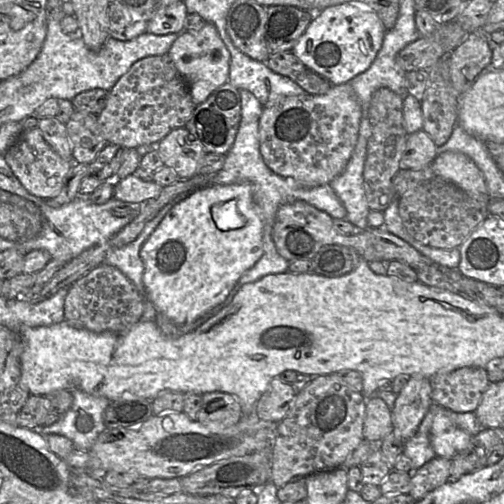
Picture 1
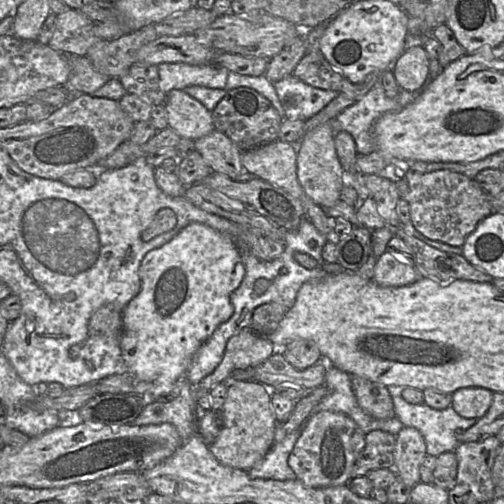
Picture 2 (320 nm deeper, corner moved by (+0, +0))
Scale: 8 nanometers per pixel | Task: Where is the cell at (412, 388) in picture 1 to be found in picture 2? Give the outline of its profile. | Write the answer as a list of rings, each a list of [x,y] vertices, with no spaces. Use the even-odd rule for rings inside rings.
[[[404,426],[396,435],[394,471],[411,489],[421,481],[419,469],[426,456],[426,443],[422,434],[413,427]]]

